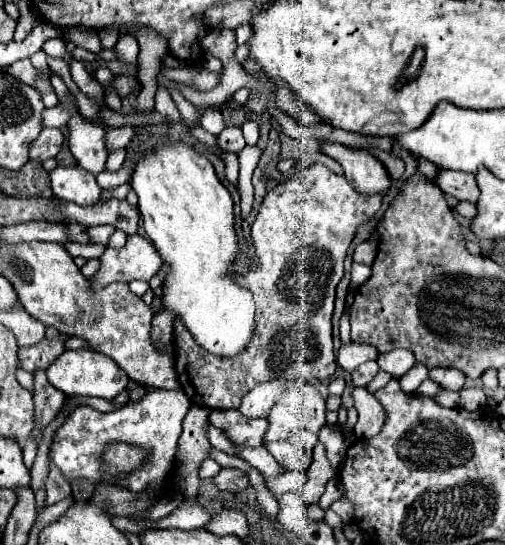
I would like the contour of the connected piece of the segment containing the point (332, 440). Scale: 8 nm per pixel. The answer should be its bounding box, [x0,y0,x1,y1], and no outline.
[319,426,345,472]

